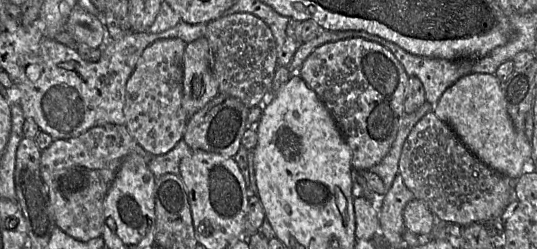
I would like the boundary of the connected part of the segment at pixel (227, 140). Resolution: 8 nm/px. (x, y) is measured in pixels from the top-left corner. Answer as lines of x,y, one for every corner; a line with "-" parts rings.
218,93
203,108
189,116
183,139
193,150
202,150
233,157
241,146
247,128
249,108
228,94

